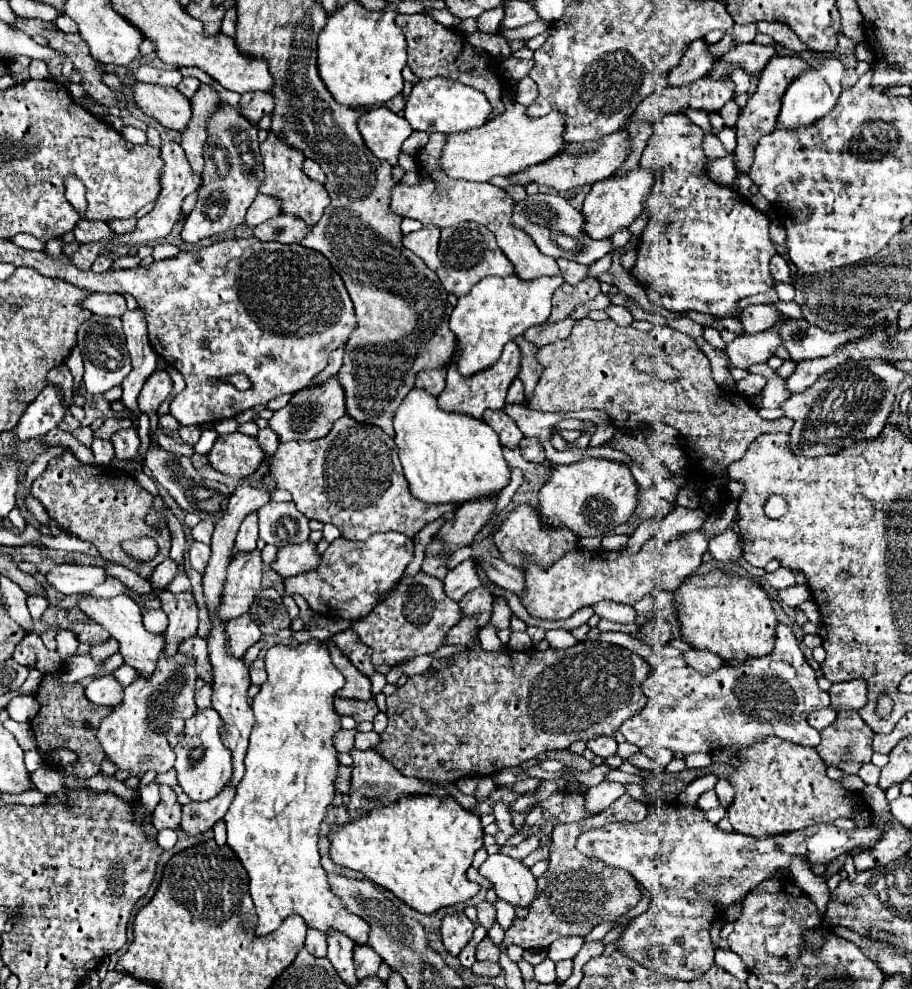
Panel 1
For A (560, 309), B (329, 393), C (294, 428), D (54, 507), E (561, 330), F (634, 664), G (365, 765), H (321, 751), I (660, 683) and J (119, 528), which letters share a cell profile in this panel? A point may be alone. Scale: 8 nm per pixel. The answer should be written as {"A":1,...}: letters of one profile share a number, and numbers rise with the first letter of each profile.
{"A":1,"B":2,"C":2,"D":3,"E":4,"F":5,"G":6,"H":7,"I":8,"J":3}

